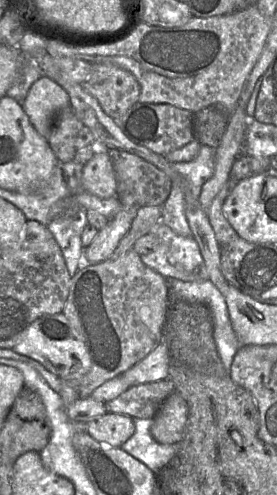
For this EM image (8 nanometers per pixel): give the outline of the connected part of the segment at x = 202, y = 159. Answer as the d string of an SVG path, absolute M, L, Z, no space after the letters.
M201 145L197 156L188 162L173 163L174 169L200 195L203 184L211 178L215 166L215 148Z

